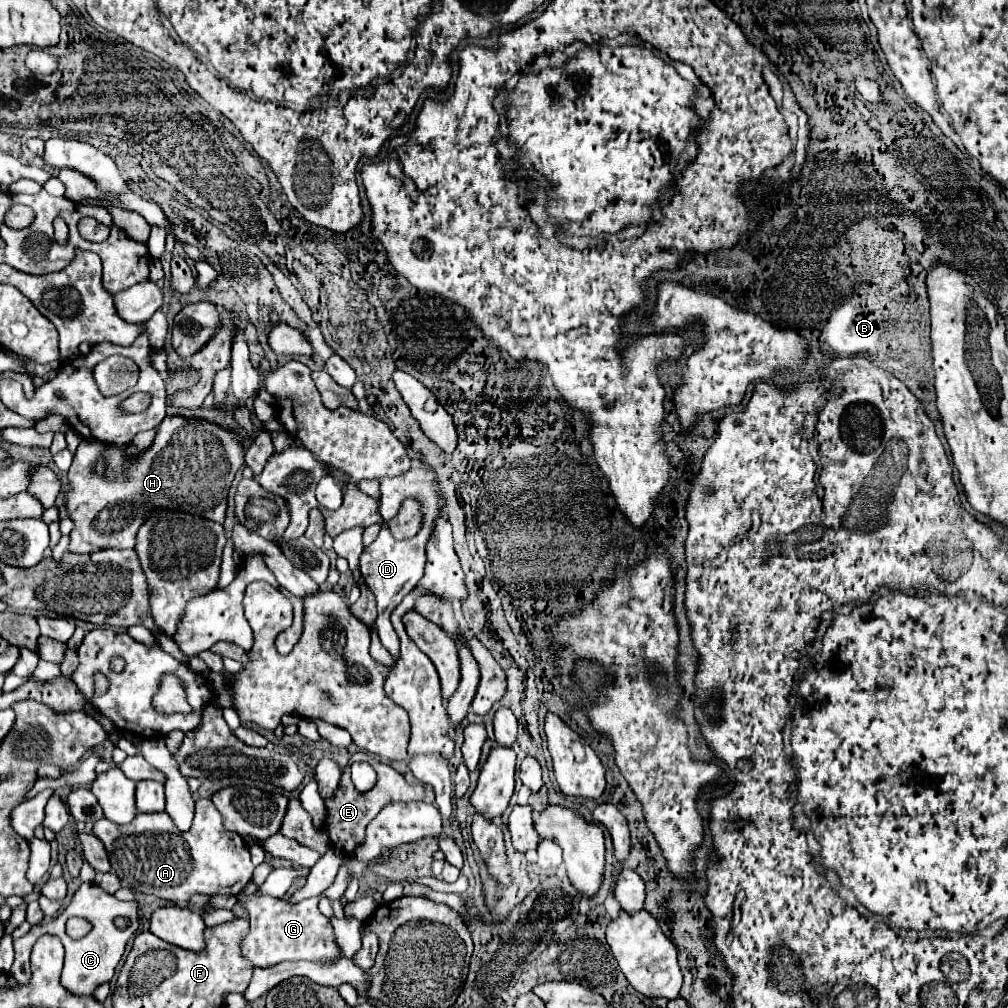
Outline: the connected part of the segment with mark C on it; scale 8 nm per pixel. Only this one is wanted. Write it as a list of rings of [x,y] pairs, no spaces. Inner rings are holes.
[[[83,882],[79,886],[79,890],[75,892],[71,904],[53,922],[33,926],[27,936],[23,936],[21,940],[15,942],[15,962],[13,962],[11,974],[18,983],[27,984],[31,978],[30,956],[33,944],[37,942],[39,936],[51,934],[51,936],[59,936],[59,940],[63,942],[63,948],[65,948],[65,966],[61,972],[61,984],[75,994],[93,994],[93,990],[99,984],[109,982],[113,978],[115,968],[117,968],[117,964],[125,952],[127,940],[137,932],[137,928],[139,928],[139,904],[137,902],[121,902],[113,894],[107,894],[103,888],[99,888],[95,882]],[[71,916],[85,916],[93,924],[91,932],[85,938],[71,940],[65,934],[65,922]],[[117,916],[127,916],[131,920],[131,926],[125,930],[119,930],[113,924],[113,920]]]

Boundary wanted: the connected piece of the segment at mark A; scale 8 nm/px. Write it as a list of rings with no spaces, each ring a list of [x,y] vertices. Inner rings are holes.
[[[209,798],[197,800],[193,826],[187,832],[181,832],[167,812],[153,812],[137,814],[135,820],[125,826],[101,818],[93,826],[93,834],[105,844],[111,868],[121,878],[123,886],[163,900],[189,900],[195,892],[207,896],[237,896],[253,874],[253,862],[245,840],[223,828],[221,814],[213,808]]]

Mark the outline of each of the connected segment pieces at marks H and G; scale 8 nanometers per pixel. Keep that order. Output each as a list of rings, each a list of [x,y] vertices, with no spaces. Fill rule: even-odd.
[[[165,416],[157,428],[153,444],[135,456],[127,454],[129,444],[101,444],[99,440],[81,440],[73,464],[67,472],[67,490],[63,492],[65,508],[69,518],[73,520],[73,532],[67,552],[73,554],[91,554],[103,548],[135,548],[137,532],[143,522],[151,516],[153,510],[177,510],[193,516],[201,516],[213,522],[225,520],[227,508],[227,492],[233,482],[233,476],[243,466],[245,456],[245,440],[233,428],[223,428],[205,418],[185,418],[185,416]],[[103,458],[107,470],[103,476],[95,474],[95,462]]]
[[[239,894],[239,904],[243,904],[249,910],[251,930],[249,934],[239,942],[241,956],[247,958],[253,966],[269,968],[279,962],[287,960],[331,960],[339,956],[339,946],[333,938],[333,928],[329,920],[319,912],[317,902],[319,898],[307,898],[299,904],[291,904],[287,900],[279,900],[267,894]]]

